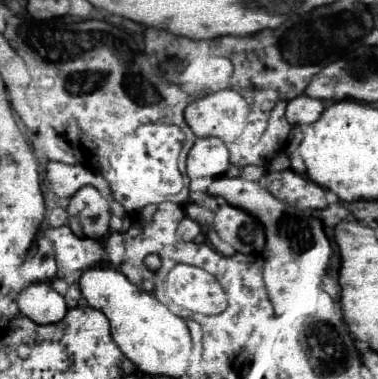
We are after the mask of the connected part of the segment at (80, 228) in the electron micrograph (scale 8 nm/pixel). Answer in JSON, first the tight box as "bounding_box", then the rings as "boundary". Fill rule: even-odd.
{"bounding_box":[67,185,111,239],"boundary":[[[91,185],[81,187],[71,197],[67,213],[69,213],[69,227],[77,237],[101,239],[103,235],[109,233],[109,219],[111,219],[109,199],[105,199],[105,195],[101,195]]]}

